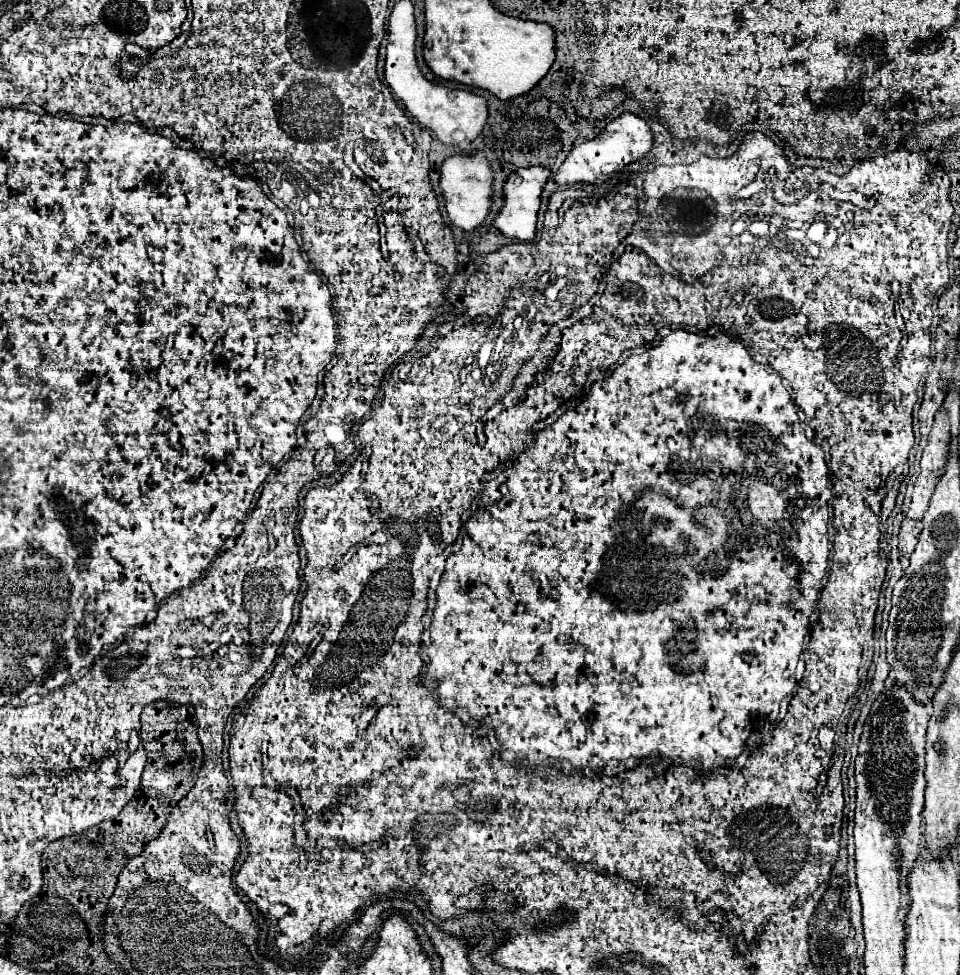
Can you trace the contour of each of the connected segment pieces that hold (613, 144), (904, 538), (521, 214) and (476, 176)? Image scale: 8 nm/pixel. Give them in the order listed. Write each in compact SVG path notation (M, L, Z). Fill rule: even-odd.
M623 113L621 117L613 119L595 139L585 141L567 155L559 171L553 175L557 185L573 185L573 183L591 183L599 185L609 181L615 173L619 173L625 165L643 159L653 149L653 135L651 127L633 113Z
M903 519L901 531L899 531L899 561L901 561L901 569L909 567L909 557L913 553L915 545L917 545L921 529L923 529L921 521Z
M529 167L511 173L505 183L505 205L501 213L495 217L495 227L505 235L519 241L533 241L537 231L537 211L541 205L541 193L545 183L551 179L551 171L547 167Z
M481 151L475 153L467 153L467 155L457 155L457 157L449 157L443 167L441 167L441 189L443 189L443 197L445 197L445 205L447 205L447 213L451 217L451 221L465 229L465 231L473 231L475 227L479 227L487 213L491 211L491 195L493 195L493 169L489 167L489 161L485 159L485 155Z

